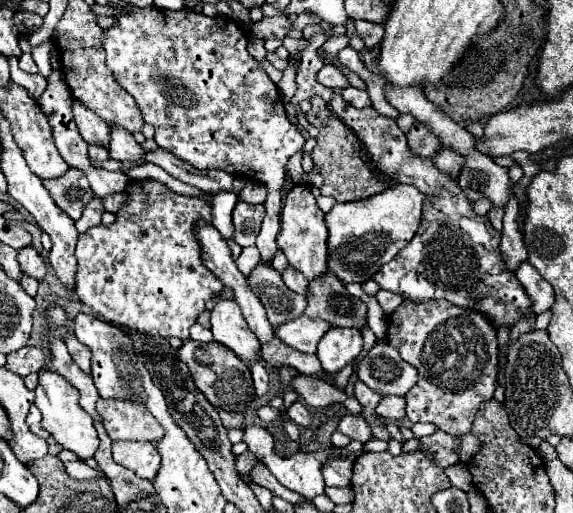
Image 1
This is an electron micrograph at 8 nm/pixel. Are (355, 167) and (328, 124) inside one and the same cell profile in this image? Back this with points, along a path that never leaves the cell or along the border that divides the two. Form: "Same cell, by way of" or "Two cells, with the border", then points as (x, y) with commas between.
Same cell, by way of (337, 151)

